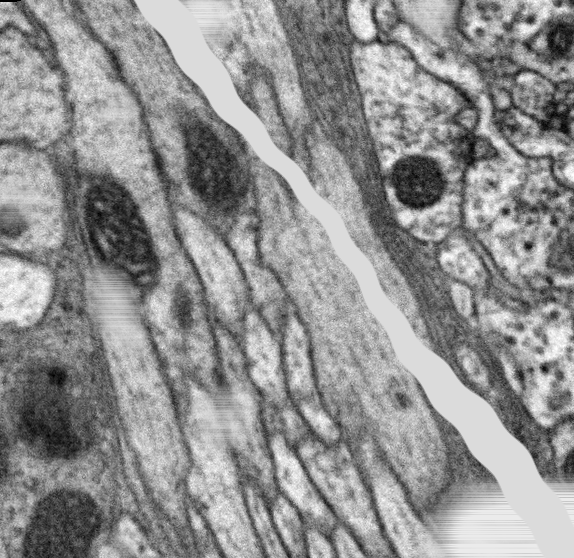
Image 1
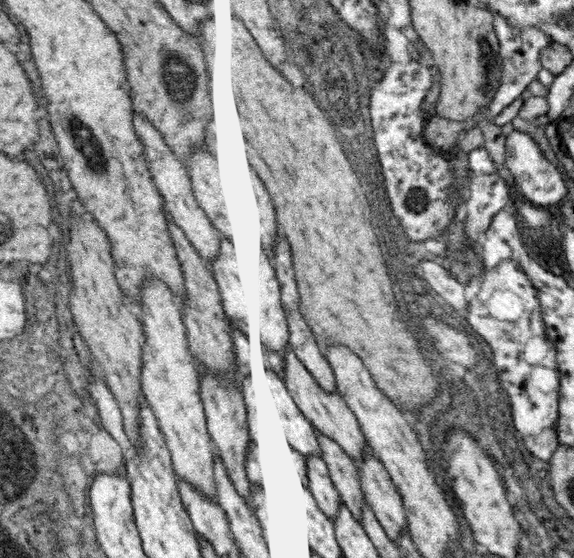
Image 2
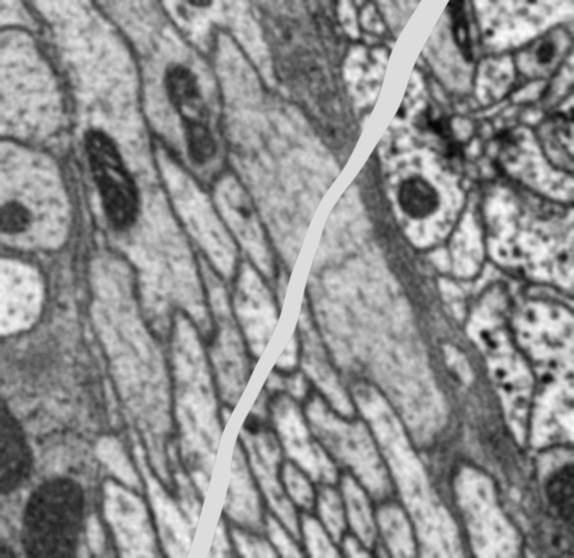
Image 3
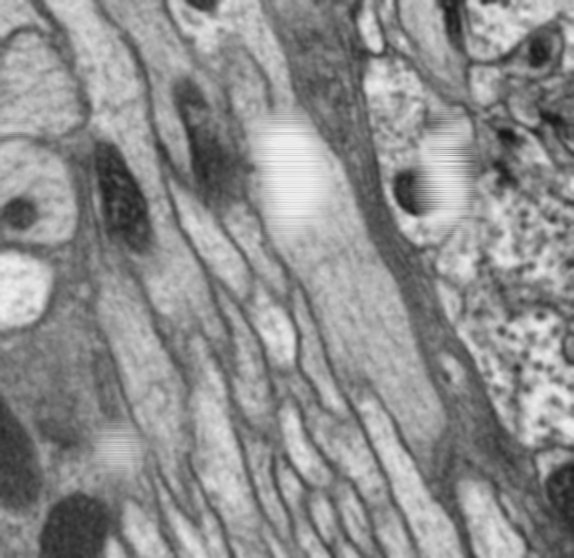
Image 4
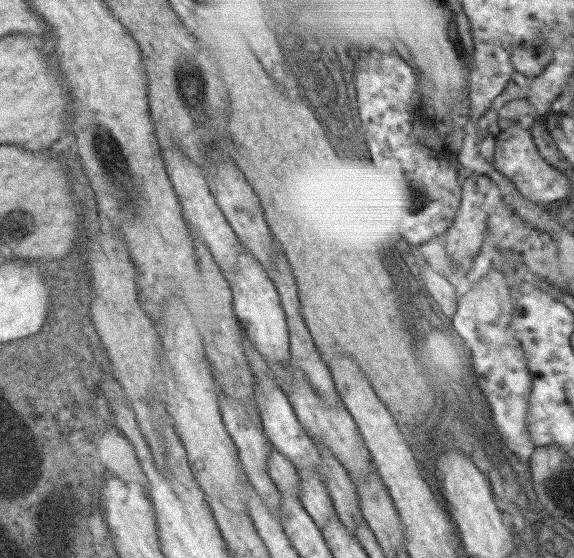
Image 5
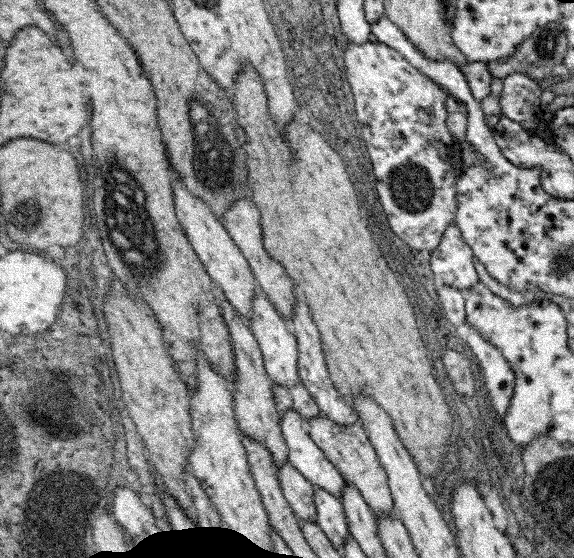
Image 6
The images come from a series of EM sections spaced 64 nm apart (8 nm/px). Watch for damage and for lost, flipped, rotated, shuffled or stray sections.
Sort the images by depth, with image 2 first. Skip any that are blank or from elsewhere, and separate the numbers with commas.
2, 5, 3, 4, 6, 1

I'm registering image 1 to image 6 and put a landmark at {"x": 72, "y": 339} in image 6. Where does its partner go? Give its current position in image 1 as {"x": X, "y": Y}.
{"x": 63, "y": 337}

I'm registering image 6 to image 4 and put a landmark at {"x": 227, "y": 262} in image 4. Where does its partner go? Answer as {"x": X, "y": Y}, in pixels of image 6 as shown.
{"x": 224, "y": 256}

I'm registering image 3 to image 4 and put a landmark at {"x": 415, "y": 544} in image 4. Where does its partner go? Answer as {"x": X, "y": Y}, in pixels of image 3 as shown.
{"x": 423, "y": 550}

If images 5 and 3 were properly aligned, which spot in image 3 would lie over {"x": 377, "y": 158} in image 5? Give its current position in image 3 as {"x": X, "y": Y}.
{"x": 383, "y": 161}

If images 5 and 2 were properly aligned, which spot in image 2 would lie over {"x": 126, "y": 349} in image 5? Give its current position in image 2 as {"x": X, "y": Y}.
{"x": 112, "y": 351}

